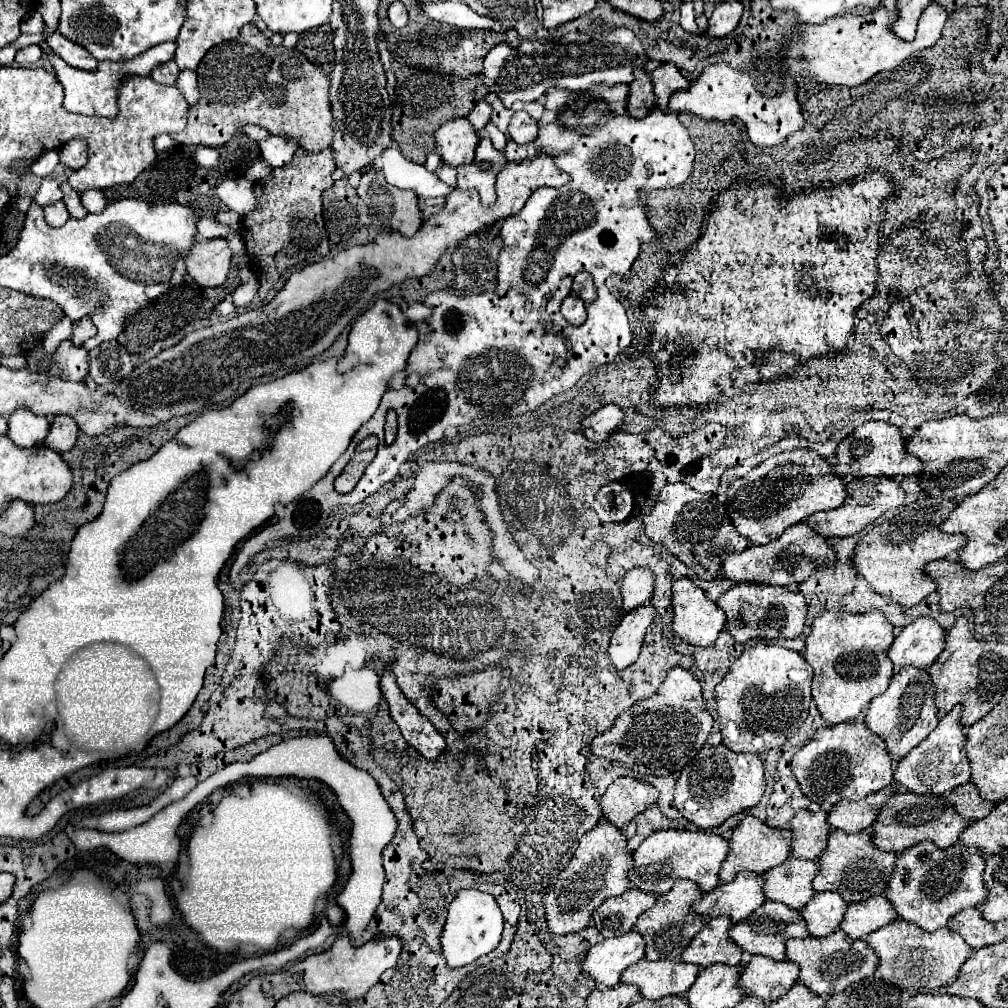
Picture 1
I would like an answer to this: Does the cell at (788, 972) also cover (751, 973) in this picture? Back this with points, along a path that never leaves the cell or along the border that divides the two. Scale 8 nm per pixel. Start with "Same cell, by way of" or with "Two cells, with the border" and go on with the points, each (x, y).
Same cell, by way of (776, 976)

